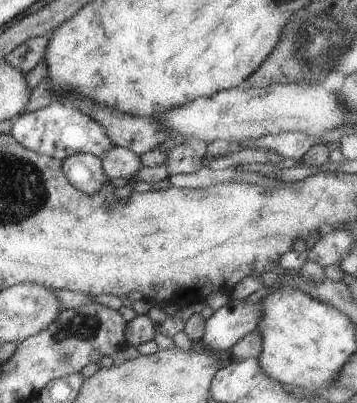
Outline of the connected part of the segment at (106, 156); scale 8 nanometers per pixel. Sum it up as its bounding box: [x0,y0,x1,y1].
[100,147,143,182]

